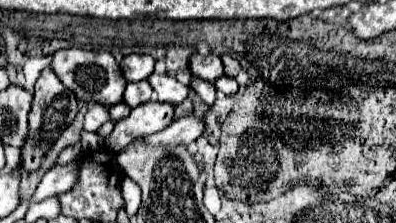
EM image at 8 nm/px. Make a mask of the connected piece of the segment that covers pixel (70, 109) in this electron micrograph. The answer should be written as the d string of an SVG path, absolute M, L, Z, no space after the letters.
M47 66L41 72L39 80L35 82L35 98L33 98L33 108L29 112L29 138L25 140L27 144L23 146L23 166L25 166L27 174L35 172L39 168L45 152L59 138L63 128L75 120L77 112L79 112L79 102L77 102L75 94L71 94L71 90L67 90L63 86L63 82L53 74L51 66Z

